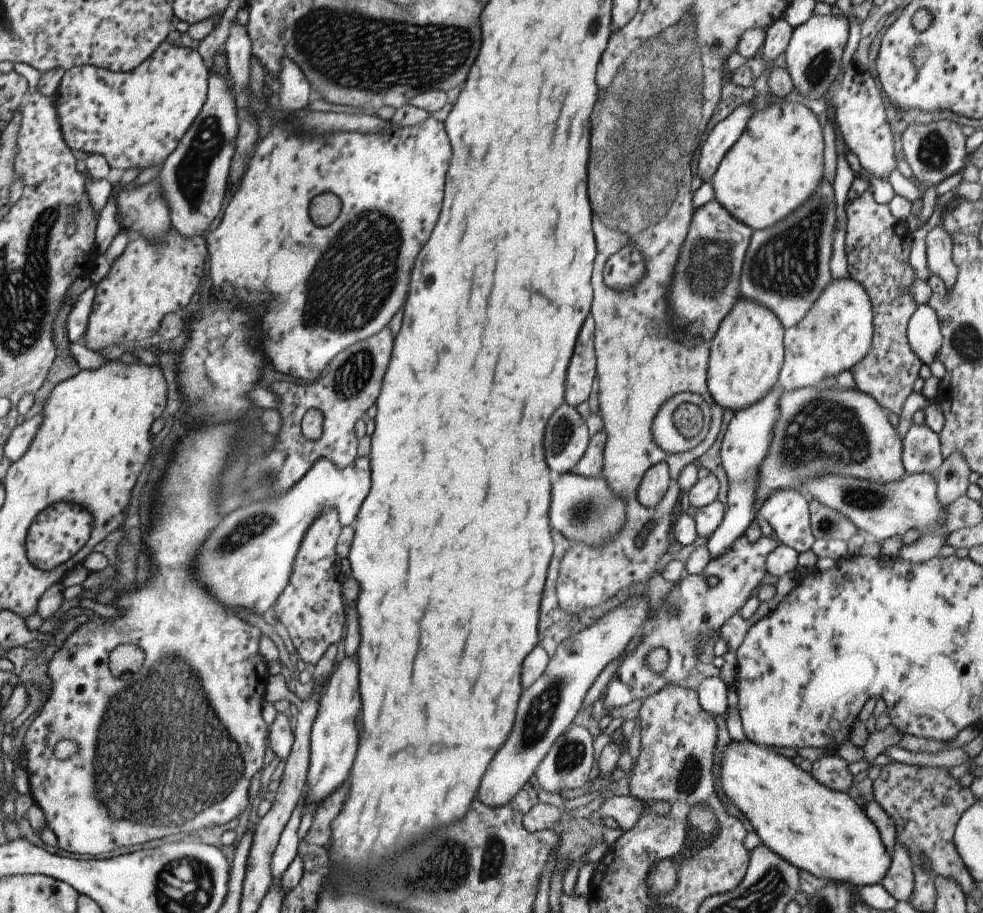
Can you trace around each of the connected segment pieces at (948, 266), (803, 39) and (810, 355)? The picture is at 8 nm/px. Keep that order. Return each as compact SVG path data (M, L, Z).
M941 222L935 225L924 238L926 265L931 275L938 276L950 289L956 279L956 266L952 261L953 243Z
M811 15L803 24L796 26L785 47L785 70L793 88L809 100L824 98L824 94L840 70L840 58L848 37L848 20L840 16Z
M851 277L831 279L805 316L795 326L784 329L784 359L777 375L777 387L785 391L822 387L823 378L850 370L867 354L873 335L871 303L863 287Z

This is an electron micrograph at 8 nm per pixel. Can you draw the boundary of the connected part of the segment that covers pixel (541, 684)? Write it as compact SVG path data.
M631 595L626 601L604 613L594 623L570 634L557 645L555 652L548 657L548 663L543 674L529 688L521 691L511 732L493 755L491 766L482 774L477 798L485 806L495 808L504 805L513 798L521 786L528 782L529 777L542 761L557 736L562 735L571 726L573 716L580 709L584 696L589 687L596 681L598 674L607 664L617 659L626 650L628 642L637 636L649 612L648 595Z

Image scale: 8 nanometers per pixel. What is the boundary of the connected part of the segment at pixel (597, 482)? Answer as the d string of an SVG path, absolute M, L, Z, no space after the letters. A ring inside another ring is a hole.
M565 472L551 486L551 504L549 504L549 524L568 541L585 543L590 547L600 547L607 543L624 526L626 504L607 485L601 476L587 478Z

